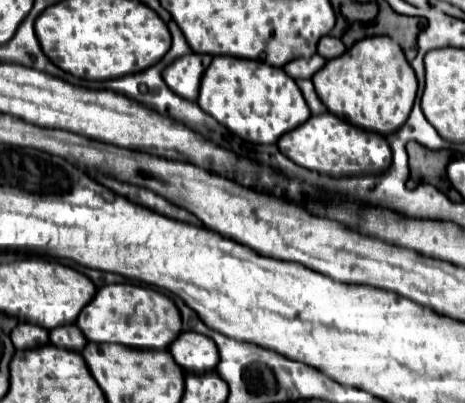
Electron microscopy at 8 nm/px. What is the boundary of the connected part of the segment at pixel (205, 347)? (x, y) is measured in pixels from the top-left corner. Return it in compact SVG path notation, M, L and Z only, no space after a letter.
M195 331L181 333L169 345L169 353L187 373L207 373L213 371L219 363L219 353L213 339Z

